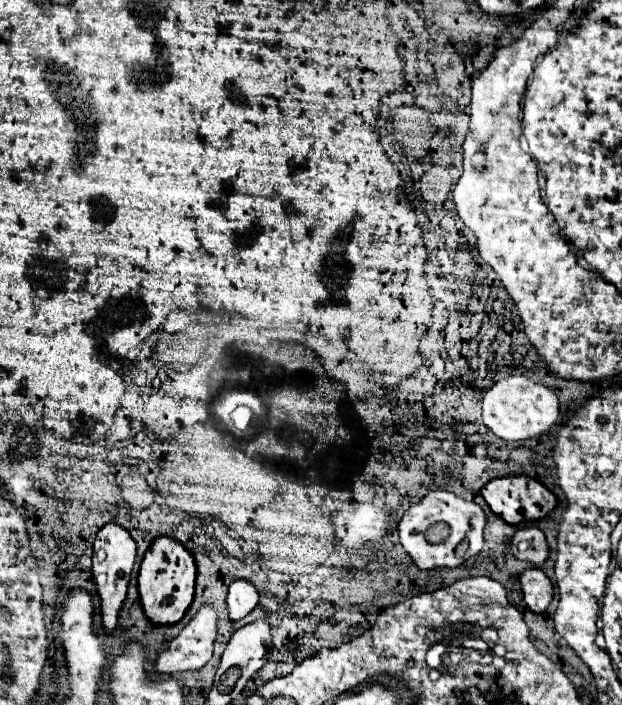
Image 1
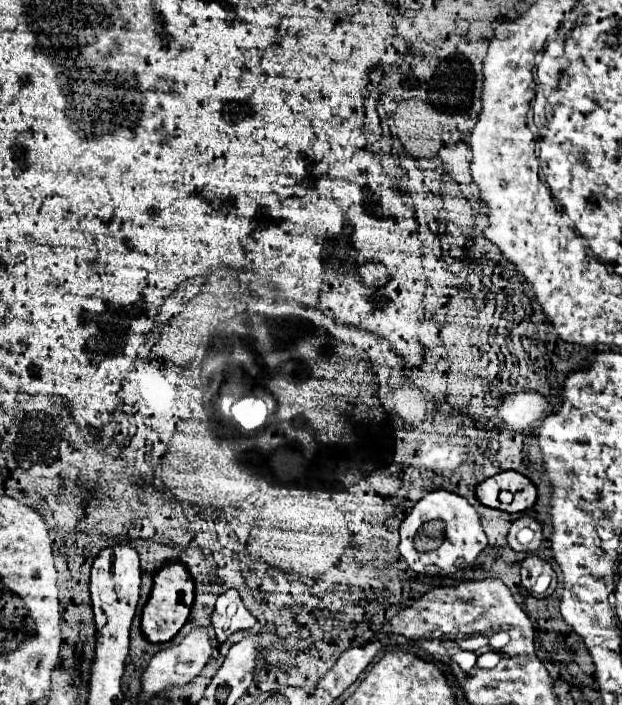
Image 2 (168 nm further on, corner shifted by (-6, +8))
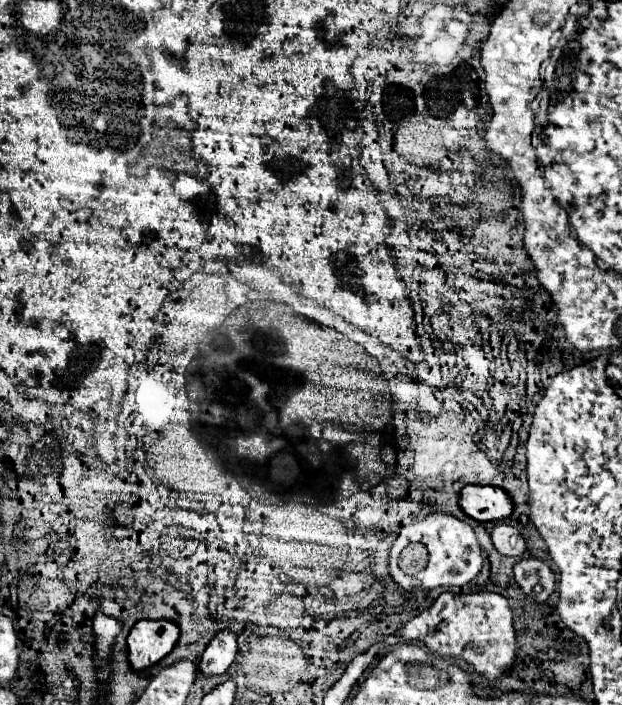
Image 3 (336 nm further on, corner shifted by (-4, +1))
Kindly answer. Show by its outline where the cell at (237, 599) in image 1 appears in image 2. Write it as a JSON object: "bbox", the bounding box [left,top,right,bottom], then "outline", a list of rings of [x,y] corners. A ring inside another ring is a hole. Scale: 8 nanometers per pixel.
{"bbox":[210,590,256,644],"outline":[[[226,590],[222,596],[218,596],[210,622],[216,632],[216,642],[224,644],[234,632],[250,630],[256,624],[256,618],[246,610],[236,590]]]}

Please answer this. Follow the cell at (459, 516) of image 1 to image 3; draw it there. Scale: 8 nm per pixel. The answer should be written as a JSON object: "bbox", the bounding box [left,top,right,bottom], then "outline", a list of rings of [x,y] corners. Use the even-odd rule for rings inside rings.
{"bbox":[388,511,484,591],"outline":[[[442,511],[430,513],[420,523],[412,523],[412,525],[402,527],[402,531],[398,533],[398,539],[394,541],[394,545],[390,549],[390,559],[388,559],[390,575],[404,591],[410,591],[414,587],[422,587],[422,589],[454,587],[454,585],[462,587],[480,573],[482,561],[484,561],[482,559],[482,549],[480,549],[480,545],[476,541],[476,533],[474,533],[472,525],[468,525],[466,521],[462,521],[462,519],[458,519],[458,517],[450,515],[450,513],[442,513]],[[412,541],[424,543],[428,547],[428,553],[430,553],[430,561],[428,561],[426,569],[422,569],[418,575],[408,575],[398,565],[402,549]]]}

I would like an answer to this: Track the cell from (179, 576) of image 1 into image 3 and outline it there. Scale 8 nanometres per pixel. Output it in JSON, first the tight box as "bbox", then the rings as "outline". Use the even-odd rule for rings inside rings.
{"bbox":[128,619,180,669],"outline":[[[170,619],[138,621],[128,635],[128,659],[132,669],[146,669],[168,655],[178,643],[180,627]]]}

